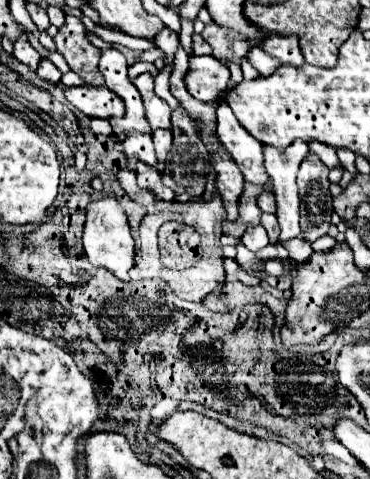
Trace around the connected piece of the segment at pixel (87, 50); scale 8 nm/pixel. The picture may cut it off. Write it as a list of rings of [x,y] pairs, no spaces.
[[[65,16],[65,24],[53,40],[75,74],[79,74],[89,86],[103,86],[103,76],[97,68],[101,50],[89,42],[87,28],[79,18]]]

